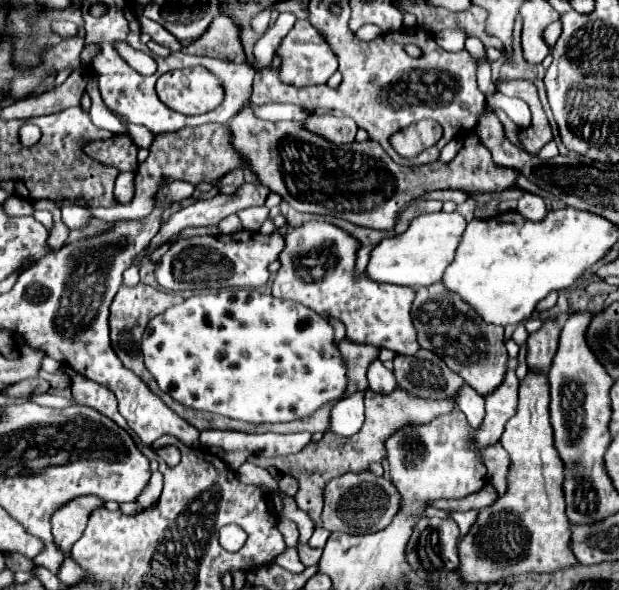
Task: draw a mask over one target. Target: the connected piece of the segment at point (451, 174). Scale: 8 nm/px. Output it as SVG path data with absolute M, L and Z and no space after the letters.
M250 105L232 119L230 129L232 147L240 155L242 163L258 175L260 183L282 195L282 199L296 211L332 215L368 229L394 229L396 213L402 205L428 191L458 189L474 197L518 189L518 171L496 165L490 151L478 141L476 133L468 133L468 137L464 137L464 147L450 163L434 161L420 167L404 167L394 163L372 139L338 145L310 131L306 121L270 123L256 119Z

